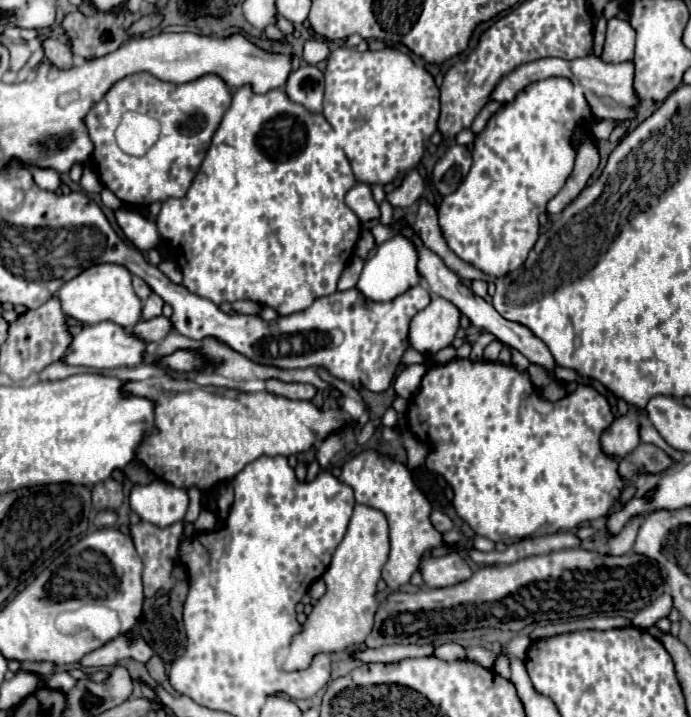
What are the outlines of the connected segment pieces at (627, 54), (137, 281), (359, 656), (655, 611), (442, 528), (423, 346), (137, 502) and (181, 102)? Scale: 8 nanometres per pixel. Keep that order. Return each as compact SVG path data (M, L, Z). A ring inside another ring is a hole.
M612 18L608 22L604 58L608 62L624 62L624 60L632 60L632 56L634 56L634 32L632 32L632 28L628 28L626 20Z
M132 276L132 284L134 284L134 292L138 294L138 298L144 302L150 294L152 294L152 290L150 290L150 286L142 280L142 278L138 278L138 276Z
M388 644L380 648L364 648L356 650L352 658L360 662L400 662L404 658L414 658L414 656L430 656L434 646L418 646L418 644Z
M664 593L650 606L637 612L631 623L635 627L648 629L661 618L668 617L673 608L673 598L670 594Z
M432 512L430 520L432 520L432 524L434 524L434 528L436 528L438 532L448 532L448 530L454 528L454 522L452 522L444 512Z
M436 296L422 312L412 318L408 332L410 346L424 356L436 354L454 340L458 326L460 310L452 302Z
M162 480L150 484L132 484L130 488L130 508L154 526L170 526L184 520L188 510L188 492Z
M138 72L118 80L100 102L96 102L84 118L90 140L94 142L92 152L92 168L98 172L100 182L112 190L126 204L142 204L150 206L152 202L164 202L168 198L182 198L208 148L210 140L220 126L222 114L230 104L230 90L218 76L200 76L200 80L192 80L188 84L170 84L164 80L156 80L148 72ZM134 110L156 118L162 126L160 140L142 156L134 158L120 152L114 130L124 112Z

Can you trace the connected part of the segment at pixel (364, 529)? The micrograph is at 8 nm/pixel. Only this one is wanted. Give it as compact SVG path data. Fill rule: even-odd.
M364 504L354 506L352 520L348 530L334 550L332 562L324 572L326 594L316 602L308 622L302 626L302 634L294 638L288 658L284 660L284 670L302 670L308 668L310 660L318 652L340 652L348 646L362 644L364 638L372 632L374 616L378 610L376 600L376 584L382 574L382 566L388 559L390 552L389 526L386 516Z

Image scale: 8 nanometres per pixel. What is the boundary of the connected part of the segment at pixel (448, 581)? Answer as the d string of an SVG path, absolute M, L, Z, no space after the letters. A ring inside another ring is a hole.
M456 552L438 556L438 558L424 558L420 562L420 570L422 570L424 584L428 588L452 586L452 584L464 582L464 580L468 580L468 576L472 576L472 570L470 570L468 562L464 560L464 556L456 554Z

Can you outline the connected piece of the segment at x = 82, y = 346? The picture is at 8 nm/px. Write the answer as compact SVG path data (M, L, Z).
M100 322L94 326L84 326L78 334L74 334L72 348L64 358L66 364L74 366L88 366L88 368L120 368L120 366L138 366L144 364L146 358L146 342L138 338L132 330L126 330L114 322Z

